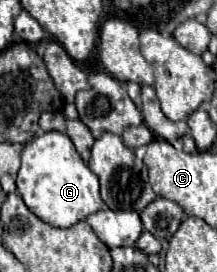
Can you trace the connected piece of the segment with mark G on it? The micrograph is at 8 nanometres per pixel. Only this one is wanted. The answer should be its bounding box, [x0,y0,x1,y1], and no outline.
[16,132,106,228]

